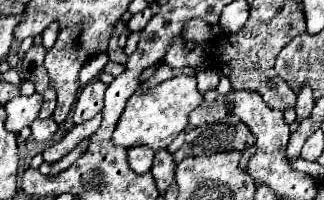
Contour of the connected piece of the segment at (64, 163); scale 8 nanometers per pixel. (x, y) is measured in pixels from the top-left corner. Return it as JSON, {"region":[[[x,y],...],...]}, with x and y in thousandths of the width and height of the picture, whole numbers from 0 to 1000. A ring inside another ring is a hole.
{"region":[[[259,700],[259,710],[247,710],[247,730],[241,730],[241,750],[222,750],[216,770],[204,770],[185,810],[173,810],[173,820],[160,820],[160,870],[179,870],[179,860],[191,860],[191,850],[204,850],[222,810],[235,810],[235,790],[259,760],[259,740],[265,740],[265,720],[272,720],[272,700]]]}

